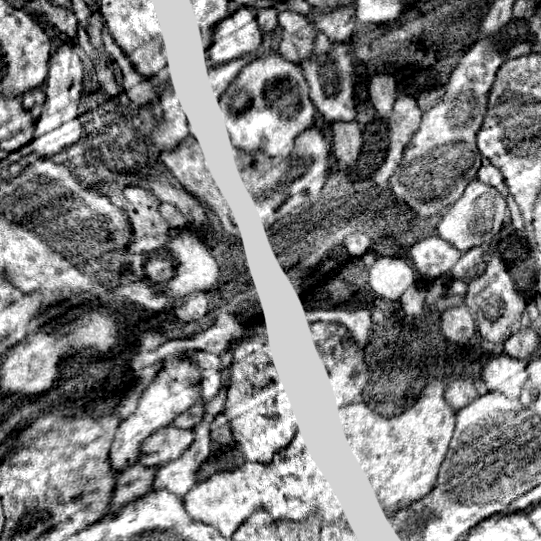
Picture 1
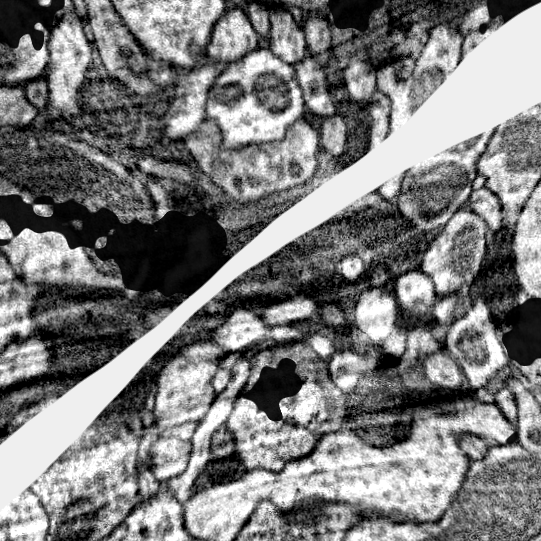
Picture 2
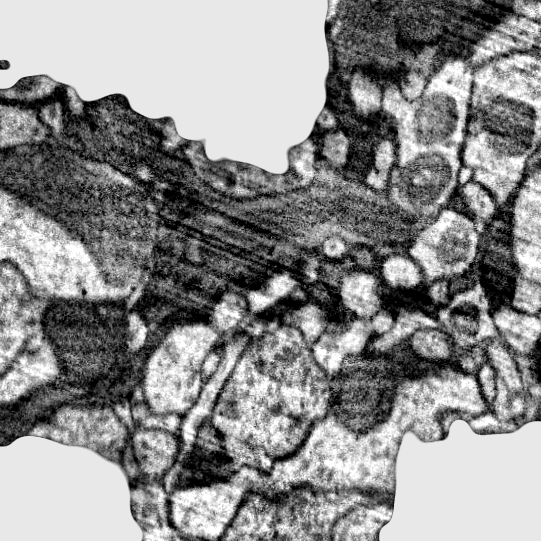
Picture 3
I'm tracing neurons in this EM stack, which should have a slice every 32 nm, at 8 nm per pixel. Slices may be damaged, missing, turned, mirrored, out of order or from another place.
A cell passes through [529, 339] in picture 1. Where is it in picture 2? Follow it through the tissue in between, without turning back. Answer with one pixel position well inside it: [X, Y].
[504, 402]

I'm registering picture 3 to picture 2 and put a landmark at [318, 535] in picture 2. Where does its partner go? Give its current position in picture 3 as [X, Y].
[307, 529]

